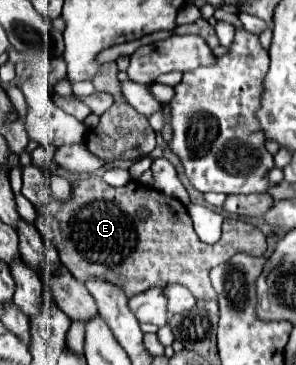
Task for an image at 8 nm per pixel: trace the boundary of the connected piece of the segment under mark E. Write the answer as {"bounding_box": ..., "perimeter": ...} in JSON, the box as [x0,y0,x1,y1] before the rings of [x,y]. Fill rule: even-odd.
{"bounding_box":[36,180,266,298],"perimeter":[[[80,180],[74,184],[72,198],[64,204],[50,198],[50,214],[36,218],[48,246],[56,246],[60,262],[78,278],[106,278],[116,286],[122,286],[126,296],[140,294],[150,286],[184,284],[192,294],[200,298],[214,298],[210,286],[210,270],[218,262],[230,260],[236,252],[248,252],[262,256],[266,252],[266,238],[220,238],[216,244],[198,240],[186,206],[158,190],[144,188],[144,184],[132,180],[122,188],[108,186],[104,180]],[[144,206],[150,210],[148,220],[138,220],[136,210]]]}

